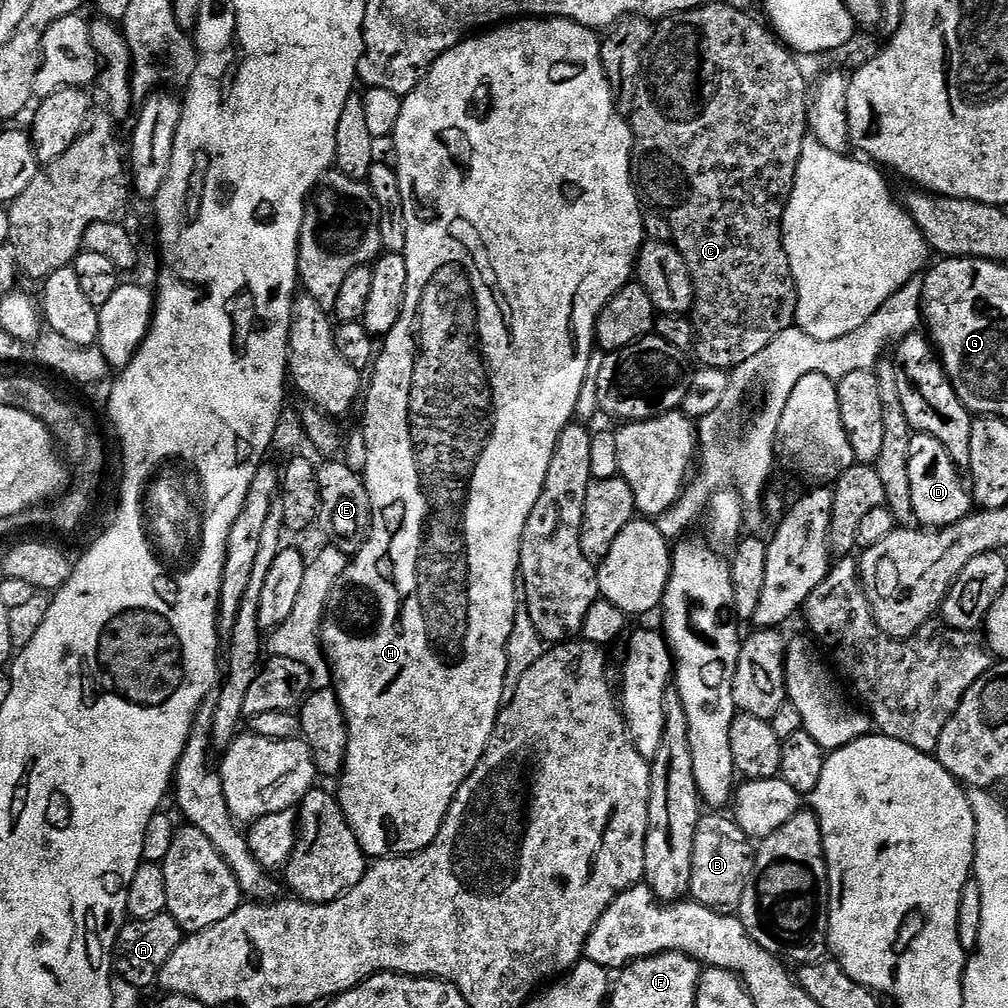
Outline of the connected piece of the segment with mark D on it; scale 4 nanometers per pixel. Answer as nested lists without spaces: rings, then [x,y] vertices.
[[[919,434],[913,435],[910,442],[910,498],[914,502],[916,524],[928,530],[945,528],[958,523],[970,515],[974,501],[969,485],[962,477],[961,469],[946,454],[946,446],[938,438]]]

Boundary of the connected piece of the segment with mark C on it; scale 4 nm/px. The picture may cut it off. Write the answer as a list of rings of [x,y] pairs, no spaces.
[[[715,2],[689,12],[676,12],[666,16],[655,25],[652,41],[645,50],[641,66],[637,93],[634,94],[632,126],[632,179],[642,197],[643,203],[653,208],[653,213],[664,217],[673,231],[672,239],[690,270],[690,278],[696,295],[695,305],[690,313],[692,325],[696,327],[694,356],[705,368],[725,370],[743,369],[744,363],[754,354],[766,350],[782,330],[793,327],[798,310],[798,290],[794,274],[790,270],[790,258],[784,249],[784,211],[792,197],[794,178],[798,170],[798,158],[802,158],[802,146],[809,139],[808,106],[810,103],[810,80],[804,77],[795,55],[780,43],[767,27],[763,28],[752,16],[747,16],[732,4]]]

